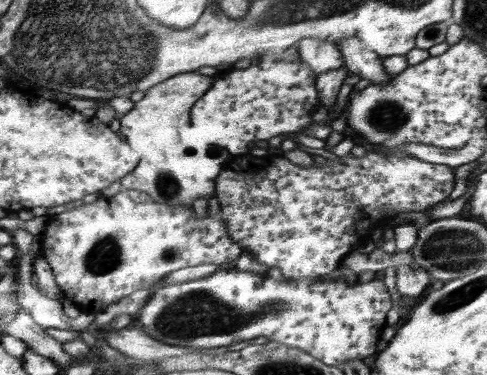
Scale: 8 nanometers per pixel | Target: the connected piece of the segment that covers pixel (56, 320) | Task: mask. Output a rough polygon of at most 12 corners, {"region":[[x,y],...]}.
{"region":[[34,250],[21,257],[17,296],[21,309],[43,328],[82,332],[95,312],[71,318],[64,303],[30,283]]}

